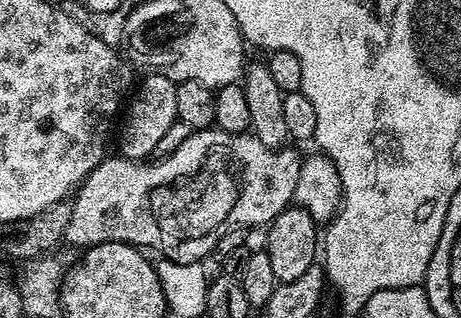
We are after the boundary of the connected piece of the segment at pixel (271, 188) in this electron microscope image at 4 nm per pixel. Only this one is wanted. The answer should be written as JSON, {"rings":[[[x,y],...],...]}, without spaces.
{"rings":[[[218,129],[192,131],[172,155],[162,156],[158,161],[104,157],[79,184],[63,237],[78,249],[102,243],[130,243],[132,247],[148,252],[156,251],[157,256],[174,263],[200,262],[214,252],[225,233],[262,228],[279,216],[294,200],[302,164],[301,155],[291,145],[278,149],[266,147],[255,139],[254,134],[234,135]]]}

